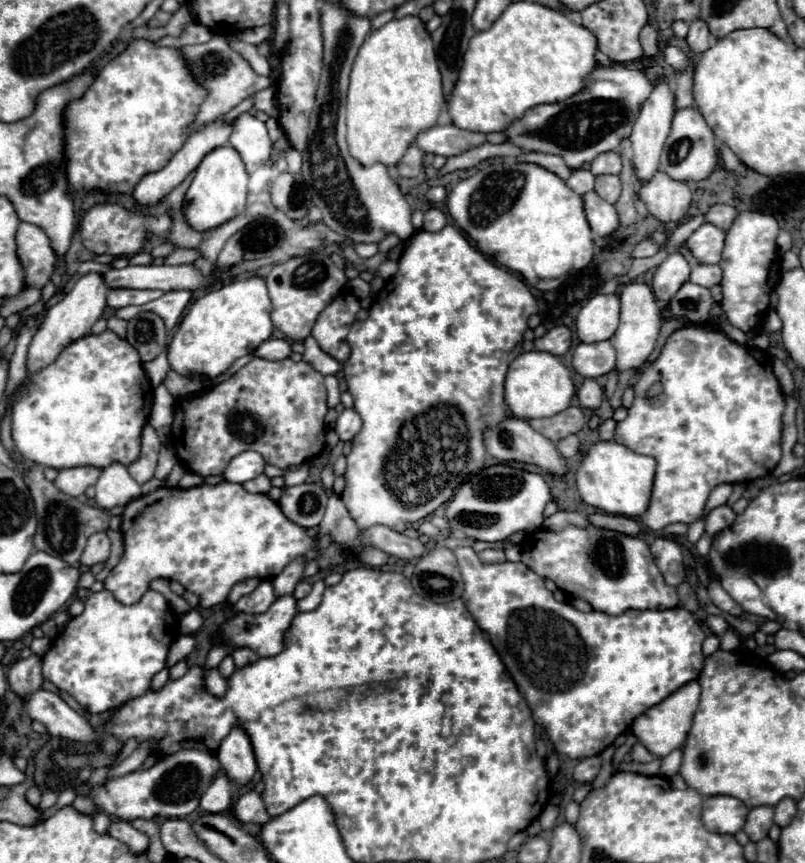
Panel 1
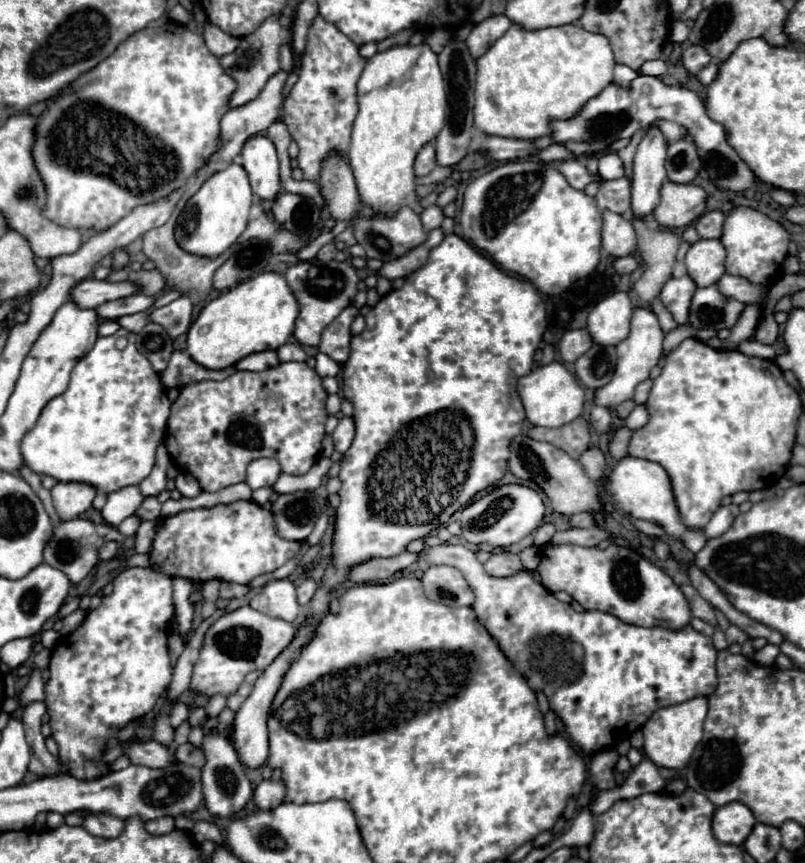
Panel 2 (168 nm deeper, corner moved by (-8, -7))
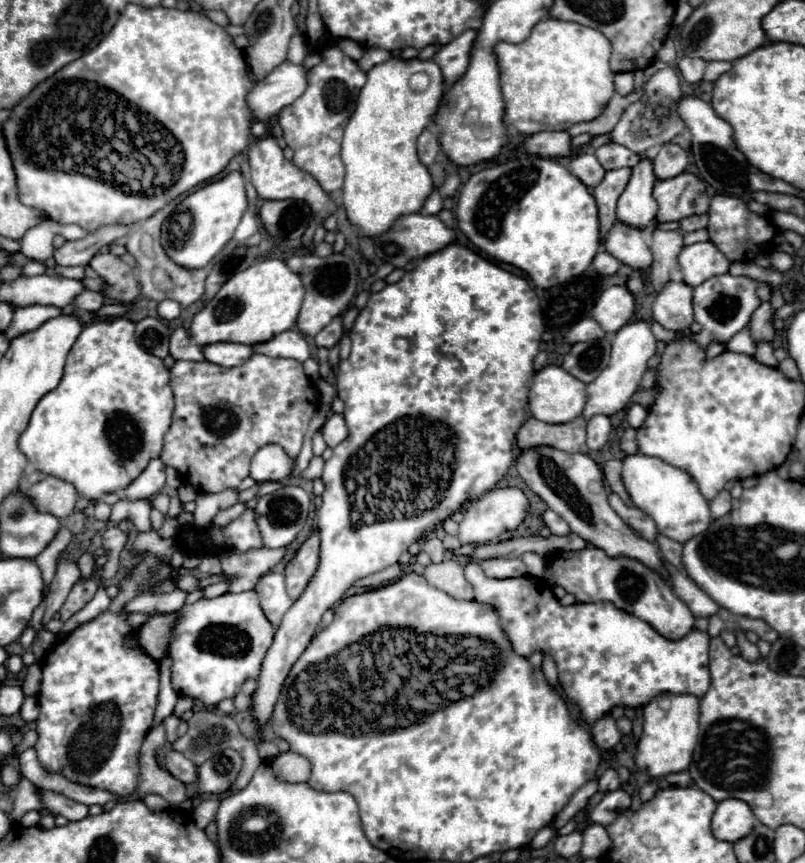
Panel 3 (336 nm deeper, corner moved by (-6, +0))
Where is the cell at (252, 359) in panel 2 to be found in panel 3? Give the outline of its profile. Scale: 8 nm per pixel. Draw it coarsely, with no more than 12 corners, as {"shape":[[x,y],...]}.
{"shape":[[233,342],[203,346],[207,362],[239,366],[253,354],[253,348]]}

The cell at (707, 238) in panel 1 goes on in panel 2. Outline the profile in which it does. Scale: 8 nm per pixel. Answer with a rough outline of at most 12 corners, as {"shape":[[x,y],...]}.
{"shape":[[699,239],[685,265],[697,287],[715,285],[725,273],[719,239]]}

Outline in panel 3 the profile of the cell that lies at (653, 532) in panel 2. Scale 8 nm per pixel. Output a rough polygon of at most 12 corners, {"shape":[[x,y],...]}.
{"shape":[[609,460],[603,468],[607,486],[631,506],[623,480],[621,460]]}

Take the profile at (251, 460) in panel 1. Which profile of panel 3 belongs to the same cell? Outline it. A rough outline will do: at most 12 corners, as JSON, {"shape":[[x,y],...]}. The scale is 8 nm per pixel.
{"shape":[[267,444],[251,460],[251,478],[283,482],[295,458],[279,444]]}

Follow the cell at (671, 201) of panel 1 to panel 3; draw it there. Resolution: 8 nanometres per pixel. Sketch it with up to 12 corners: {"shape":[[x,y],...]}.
{"shape":[[689,172],[659,180],[657,222],[709,208],[705,182]]}

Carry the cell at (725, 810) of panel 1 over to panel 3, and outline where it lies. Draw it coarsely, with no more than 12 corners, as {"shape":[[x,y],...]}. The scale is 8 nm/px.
{"shape":[[743,800],[717,804],[713,836],[741,840],[755,826],[755,814]]}

